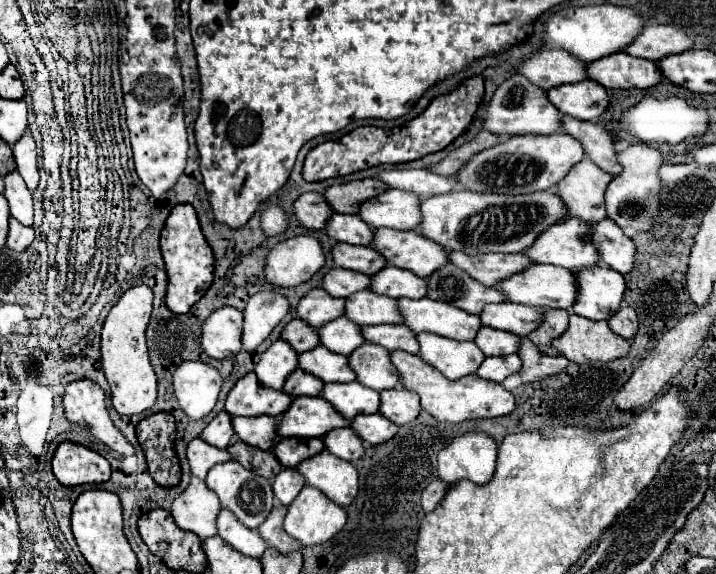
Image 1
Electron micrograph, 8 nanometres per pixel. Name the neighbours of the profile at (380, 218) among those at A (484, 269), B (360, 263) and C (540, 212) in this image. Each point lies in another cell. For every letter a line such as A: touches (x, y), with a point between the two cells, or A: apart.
A: apart
B: apart
C: touches (419, 214)

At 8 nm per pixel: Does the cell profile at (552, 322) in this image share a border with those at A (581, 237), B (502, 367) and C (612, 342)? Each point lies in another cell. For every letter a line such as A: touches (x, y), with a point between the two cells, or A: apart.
A: apart
B: apart
C: touches (563, 331)

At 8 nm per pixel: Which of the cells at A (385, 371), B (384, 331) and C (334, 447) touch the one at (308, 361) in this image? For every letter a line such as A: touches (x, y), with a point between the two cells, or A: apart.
A: touches (350, 368)
B: apart
C: apart

